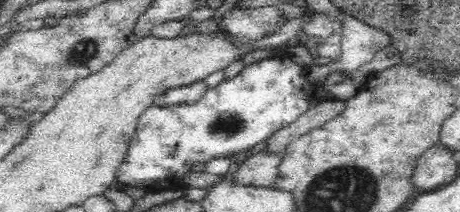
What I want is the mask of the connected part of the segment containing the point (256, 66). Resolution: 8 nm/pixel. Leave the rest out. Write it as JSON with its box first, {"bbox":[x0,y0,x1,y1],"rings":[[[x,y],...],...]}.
{"bbox":[115,53,319,191],"rings":[[[282,53],[245,66],[235,78],[223,79],[213,89],[207,88],[196,102],[162,107],[151,105],[140,113],[134,136],[115,175],[116,186],[143,187],[146,191],[166,190],[172,181],[182,179],[192,164],[205,164],[213,158],[226,158],[250,149],[291,125],[301,114],[313,108],[319,88],[319,84],[310,82],[310,66],[303,68],[292,60],[291,54]]]}

